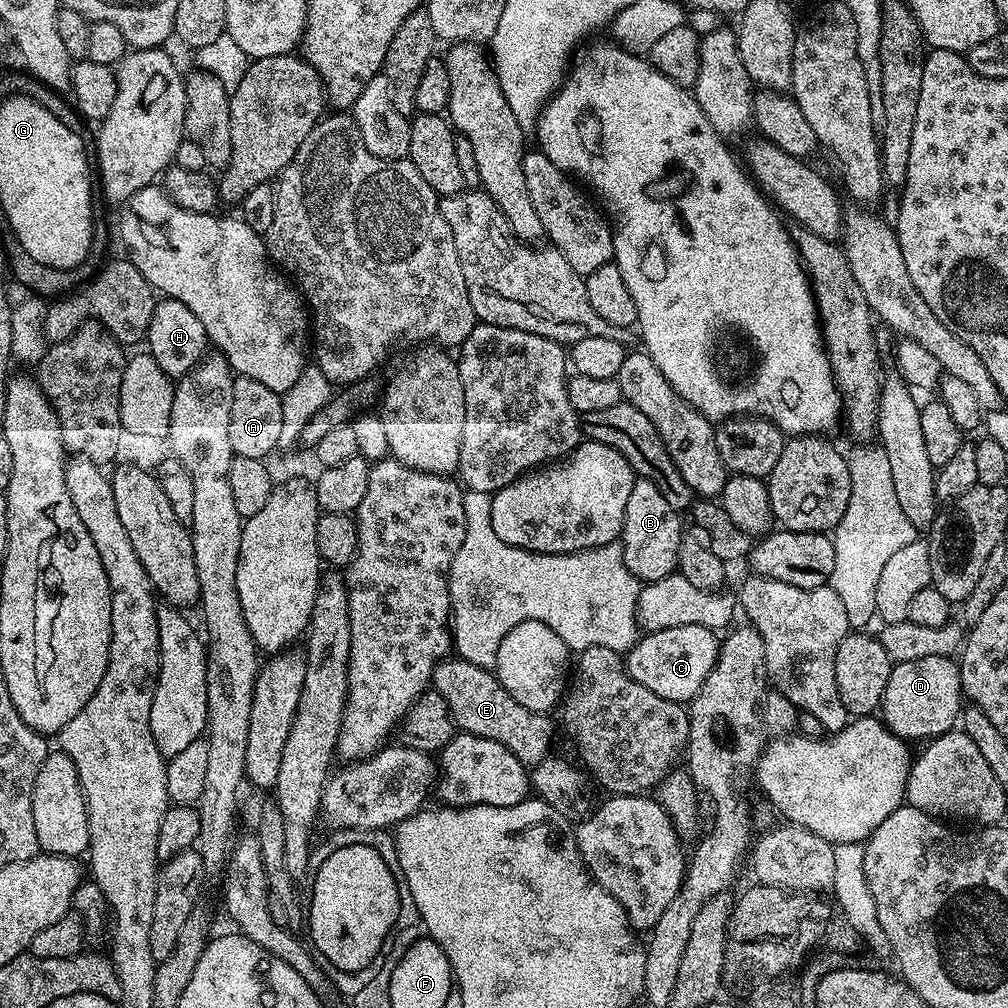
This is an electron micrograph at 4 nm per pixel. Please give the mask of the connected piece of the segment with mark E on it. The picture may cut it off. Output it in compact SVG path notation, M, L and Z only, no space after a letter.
M445 658L432 671L431 687L446 702L453 725L460 732L504 744L525 766L533 766L550 756L552 724L542 712L531 712L518 706L508 691L500 685L495 671L479 668L469 660Z

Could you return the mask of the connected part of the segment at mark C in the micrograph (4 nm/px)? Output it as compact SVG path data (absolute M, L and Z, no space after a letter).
M674 626L641 635L636 645L626 653L628 676L634 678L646 690L654 690L658 698L691 702L698 694L706 674L716 661L720 652L718 636L713 629L706 626Z

